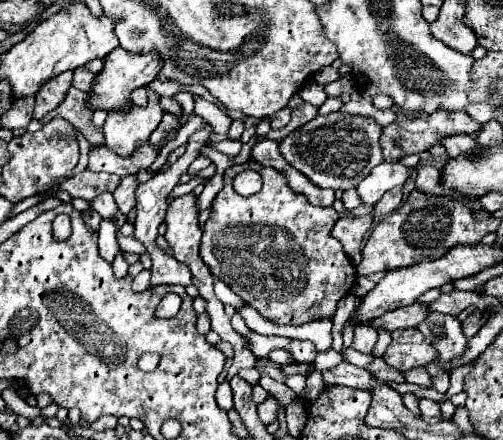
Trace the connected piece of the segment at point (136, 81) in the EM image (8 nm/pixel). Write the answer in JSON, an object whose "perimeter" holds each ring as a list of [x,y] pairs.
{"perimeter":[[[118,47],[116,51],[108,53],[104,57],[104,67],[102,71],[94,77],[94,83],[92,83],[92,91],[88,93],[88,109],[92,111],[122,111],[122,113],[128,113],[128,109],[132,107],[132,101],[130,101],[130,93],[138,87],[146,87],[150,81],[156,79],[156,75],[160,73],[162,69],[162,59],[160,55],[156,53],[130,53],[130,51],[124,51],[122,47]]]}

